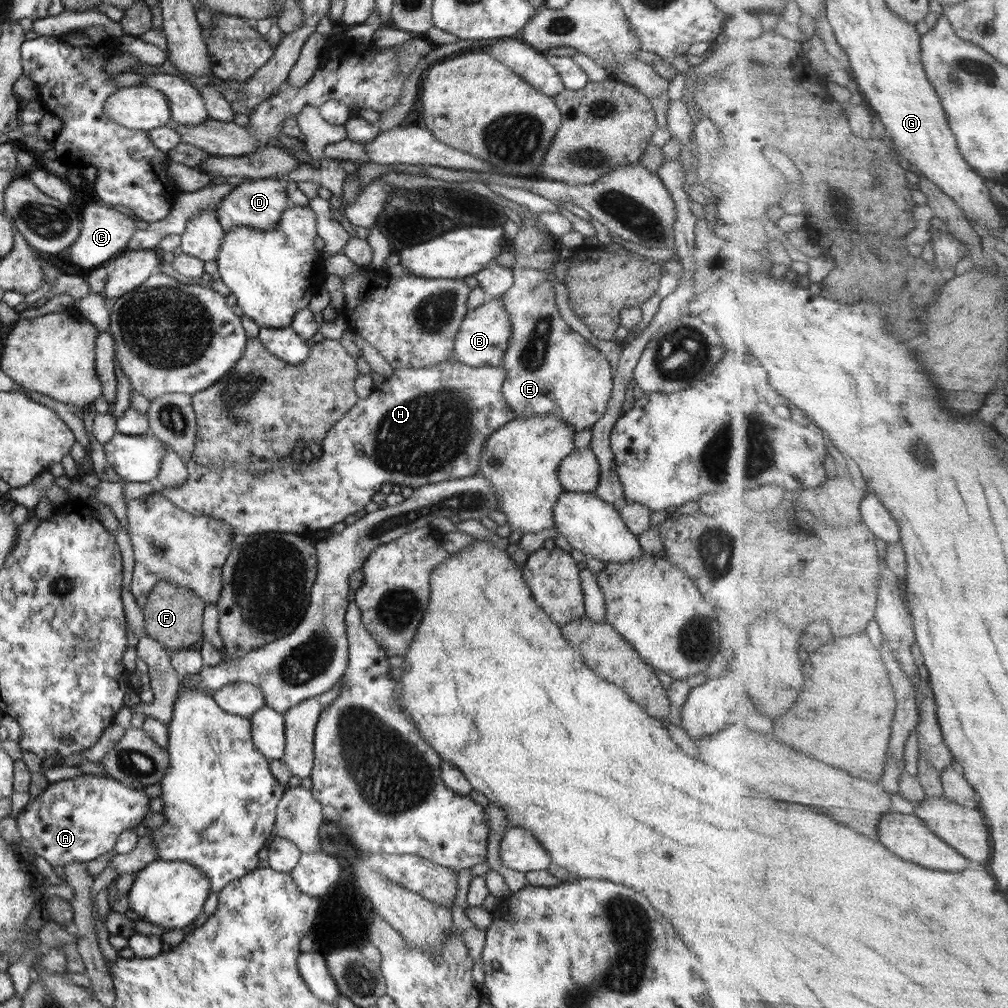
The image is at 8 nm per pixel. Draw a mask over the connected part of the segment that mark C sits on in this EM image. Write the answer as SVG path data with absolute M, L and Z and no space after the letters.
M95 202L84 207L82 213L79 235L68 248L70 262L80 266L80 268L96 269L104 266L125 251L125 246L137 231L134 218Z

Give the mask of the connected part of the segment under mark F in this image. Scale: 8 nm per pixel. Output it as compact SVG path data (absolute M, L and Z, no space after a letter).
M160 581L148 593L143 606L145 632L153 639L161 642L169 651L192 648L193 644L203 636L203 612L205 602L188 587L170 582Z

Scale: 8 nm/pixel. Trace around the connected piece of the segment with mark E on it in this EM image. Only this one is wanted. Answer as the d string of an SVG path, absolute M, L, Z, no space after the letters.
M530 267L515 268L513 277L513 285L499 297L512 323L511 339L502 364L505 368L502 396L510 408L512 418L524 420L532 416L558 416L562 424L572 426L576 432L591 428L608 408L613 389L612 366L588 339L574 331L562 319L556 307L553 282L545 271Z

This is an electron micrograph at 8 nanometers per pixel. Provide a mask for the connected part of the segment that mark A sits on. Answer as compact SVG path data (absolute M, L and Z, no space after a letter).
M83 773L76 778L49 783L38 797L29 800L26 808L16 816L18 830L24 839L23 845L34 848L38 856L45 858L52 866L66 866L74 862L86 863L101 857L115 848L119 834L136 829L143 818L151 812L151 797L143 789L135 789L122 784L112 777Z

